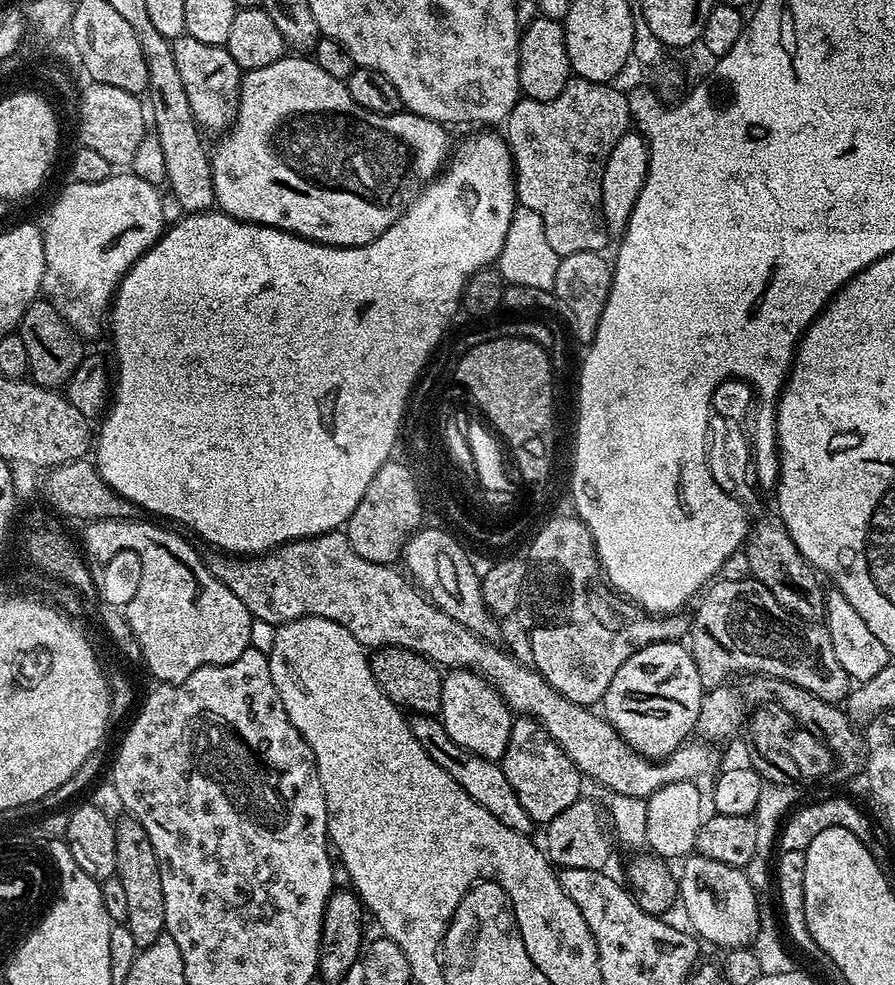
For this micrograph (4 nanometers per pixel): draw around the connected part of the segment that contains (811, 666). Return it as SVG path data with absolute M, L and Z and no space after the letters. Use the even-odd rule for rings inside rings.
M720 578L699 600L696 617L691 617L686 633L686 647L698 666L698 678L705 689L723 685L727 681L724 679L735 672L761 672L767 678L785 680L829 702L843 701L849 695L850 678L838 666L827 627L789 614L762 582Z

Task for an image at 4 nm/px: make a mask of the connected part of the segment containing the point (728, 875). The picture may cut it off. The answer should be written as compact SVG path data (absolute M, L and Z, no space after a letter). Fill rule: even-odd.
M699 854L689 855L680 866L680 872L678 868L678 900L681 905L684 903L684 912L692 923L691 931L701 941L709 940L710 943L717 944L720 950L751 945L752 939L754 941L757 939L762 913L760 913L760 904L756 901L757 889L753 888L752 883L748 881L747 871L744 868L730 866L726 862L714 862L714 858L706 858Z

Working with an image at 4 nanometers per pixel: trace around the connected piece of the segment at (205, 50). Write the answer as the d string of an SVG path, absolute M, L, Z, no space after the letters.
M187 34L171 41L171 45L174 66L178 66L178 74L182 78L182 90L186 90L186 98L190 98L190 110L197 125L205 133L220 131L223 133L231 129L236 123L236 111L240 105L242 70L238 62L230 58L227 47L198 42L198 38Z

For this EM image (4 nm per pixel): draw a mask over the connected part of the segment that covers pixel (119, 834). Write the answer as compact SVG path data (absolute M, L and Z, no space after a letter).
M129 816L117 821L115 830L116 878L125 887L129 903L126 921L134 937L134 944L139 950L153 945L163 935L165 924L165 903L162 897L162 882L157 856L153 854L149 839L138 821Z

